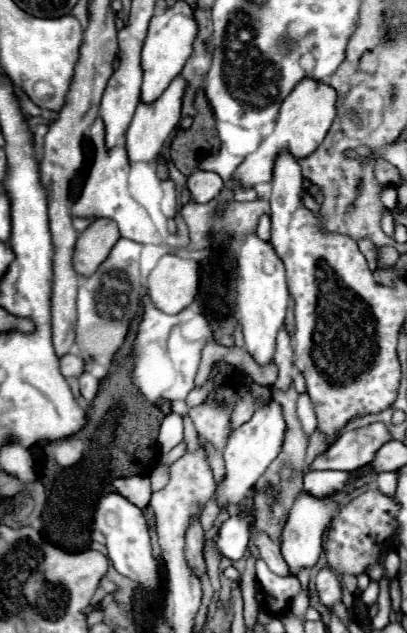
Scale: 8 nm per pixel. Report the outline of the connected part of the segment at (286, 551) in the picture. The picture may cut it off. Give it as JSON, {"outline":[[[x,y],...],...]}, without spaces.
{"outline":[[[350,472],[350,484],[346,484],[346,492],[338,492],[338,496],[330,496],[330,500],[318,500],[316,496],[310,496],[308,492],[300,492],[290,508],[290,516],[288,516],[288,522],[284,526],[284,532],[282,532],[282,556],[286,560],[286,564],[290,566],[292,574],[298,574],[300,568],[304,566],[314,566],[318,556],[322,554],[322,534],[326,530],[326,526],[330,524],[332,516],[338,512],[338,506],[340,502],[350,494],[354,492],[356,488],[368,484],[370,480],[374,478],[372,472],[362,472],[362,476],[358,476],[358,480],[354,480],[354,472]]]}

